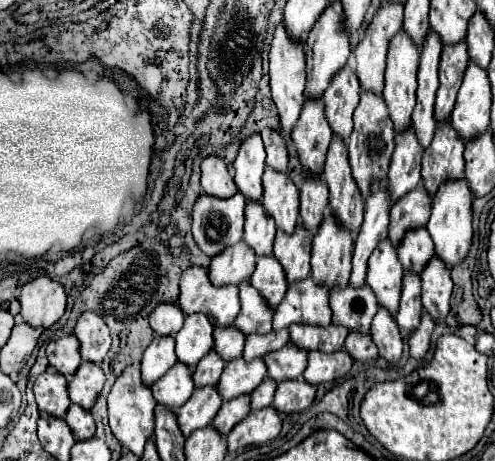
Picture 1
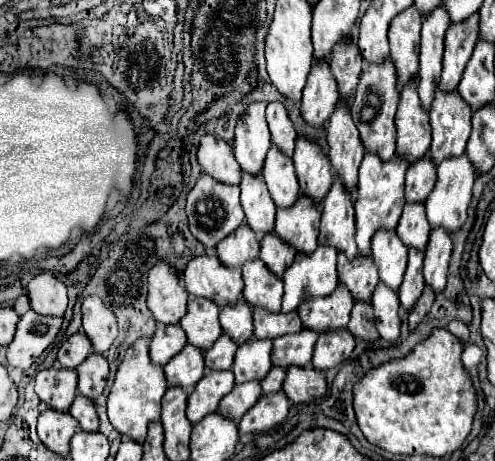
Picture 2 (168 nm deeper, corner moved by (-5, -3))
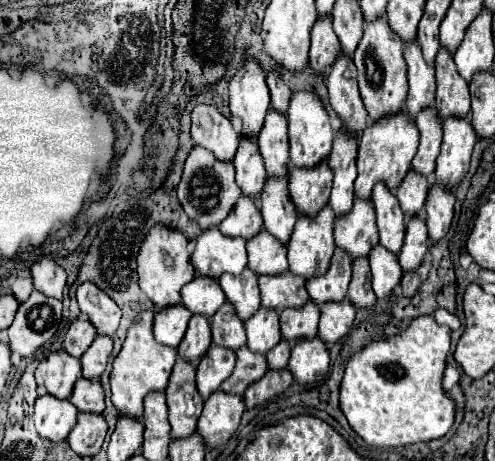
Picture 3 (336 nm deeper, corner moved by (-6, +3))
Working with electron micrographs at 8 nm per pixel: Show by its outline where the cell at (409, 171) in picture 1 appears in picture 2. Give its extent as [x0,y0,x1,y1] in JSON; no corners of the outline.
[397,78,431,162]

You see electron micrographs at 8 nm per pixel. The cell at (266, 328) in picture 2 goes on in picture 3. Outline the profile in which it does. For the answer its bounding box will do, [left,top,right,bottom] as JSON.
[258,272,308,310]

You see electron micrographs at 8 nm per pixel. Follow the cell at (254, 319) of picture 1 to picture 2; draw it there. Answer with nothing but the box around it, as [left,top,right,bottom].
[243,258,283,312]

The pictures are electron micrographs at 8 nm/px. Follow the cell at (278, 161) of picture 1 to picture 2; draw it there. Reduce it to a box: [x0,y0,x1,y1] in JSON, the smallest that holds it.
[267,102,297,156]

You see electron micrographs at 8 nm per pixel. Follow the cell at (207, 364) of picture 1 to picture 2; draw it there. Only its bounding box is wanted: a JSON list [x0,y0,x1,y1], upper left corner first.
[205,334,235,370]

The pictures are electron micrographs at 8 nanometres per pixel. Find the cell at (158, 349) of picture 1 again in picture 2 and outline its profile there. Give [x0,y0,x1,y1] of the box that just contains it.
[151,326,187,366]

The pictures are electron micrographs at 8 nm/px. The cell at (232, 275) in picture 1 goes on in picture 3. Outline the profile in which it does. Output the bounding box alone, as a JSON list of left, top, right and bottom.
[218,196,262,240]

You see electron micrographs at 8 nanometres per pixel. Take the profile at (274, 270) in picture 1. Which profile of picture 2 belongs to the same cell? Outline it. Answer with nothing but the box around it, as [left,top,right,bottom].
[259,230,295,276]

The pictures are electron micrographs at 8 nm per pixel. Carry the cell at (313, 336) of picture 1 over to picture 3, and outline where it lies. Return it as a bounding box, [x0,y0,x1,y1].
[306,248,352,306]

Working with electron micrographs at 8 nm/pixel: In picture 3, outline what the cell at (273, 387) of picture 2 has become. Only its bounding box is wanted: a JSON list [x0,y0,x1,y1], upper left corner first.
[266,340,290,370]

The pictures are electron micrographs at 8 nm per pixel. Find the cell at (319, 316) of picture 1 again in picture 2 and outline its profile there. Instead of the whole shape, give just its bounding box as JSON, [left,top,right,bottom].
[281,246,339,312]

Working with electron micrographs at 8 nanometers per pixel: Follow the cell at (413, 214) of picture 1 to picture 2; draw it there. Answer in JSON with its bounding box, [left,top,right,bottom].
[405,156,437,202]

